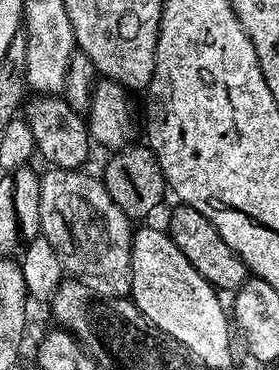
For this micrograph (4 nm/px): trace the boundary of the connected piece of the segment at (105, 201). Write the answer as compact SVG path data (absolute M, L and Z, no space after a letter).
M52 167L40 175L40 235L50 245L54 245L54 253L64 263L65 272L73 279L80 279L95 292L108 297L122 298L132 289L132 236L133 224L127 215L114 205L110 193L104 188L99 178L90 176L84 169L68 170Z

